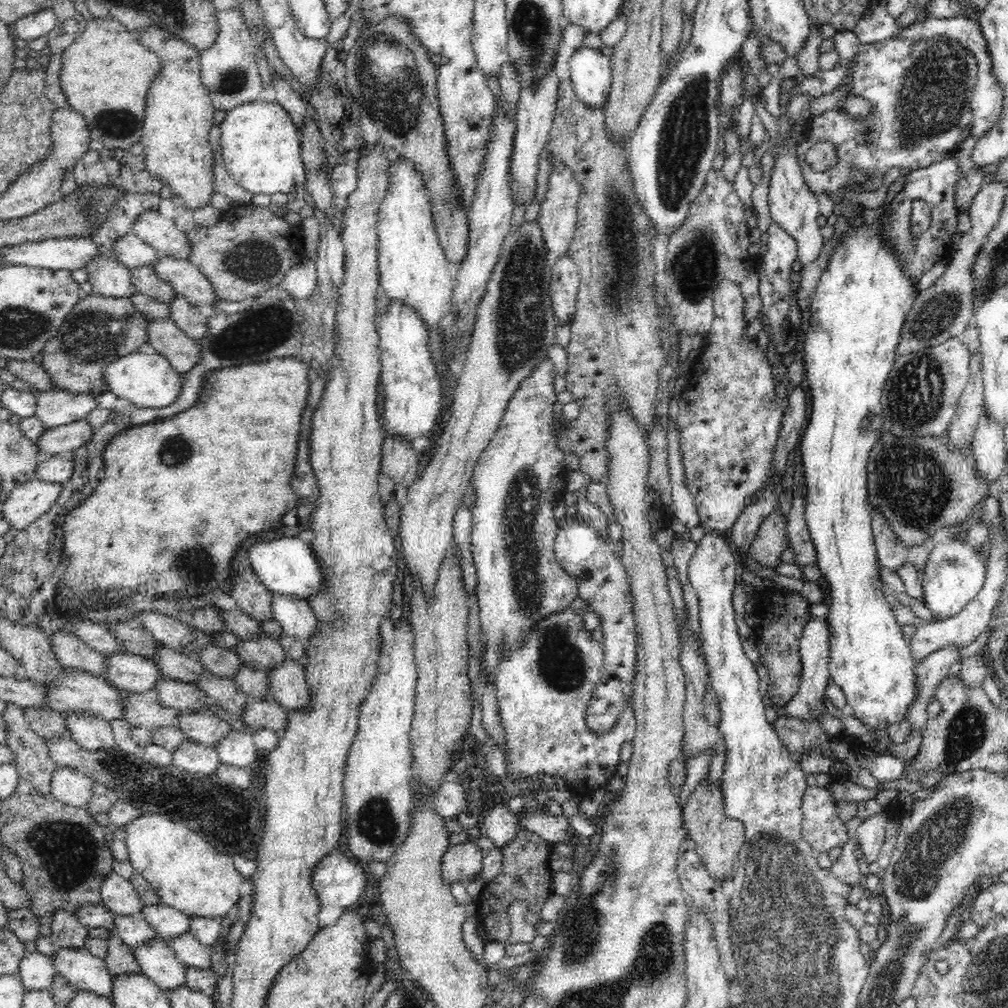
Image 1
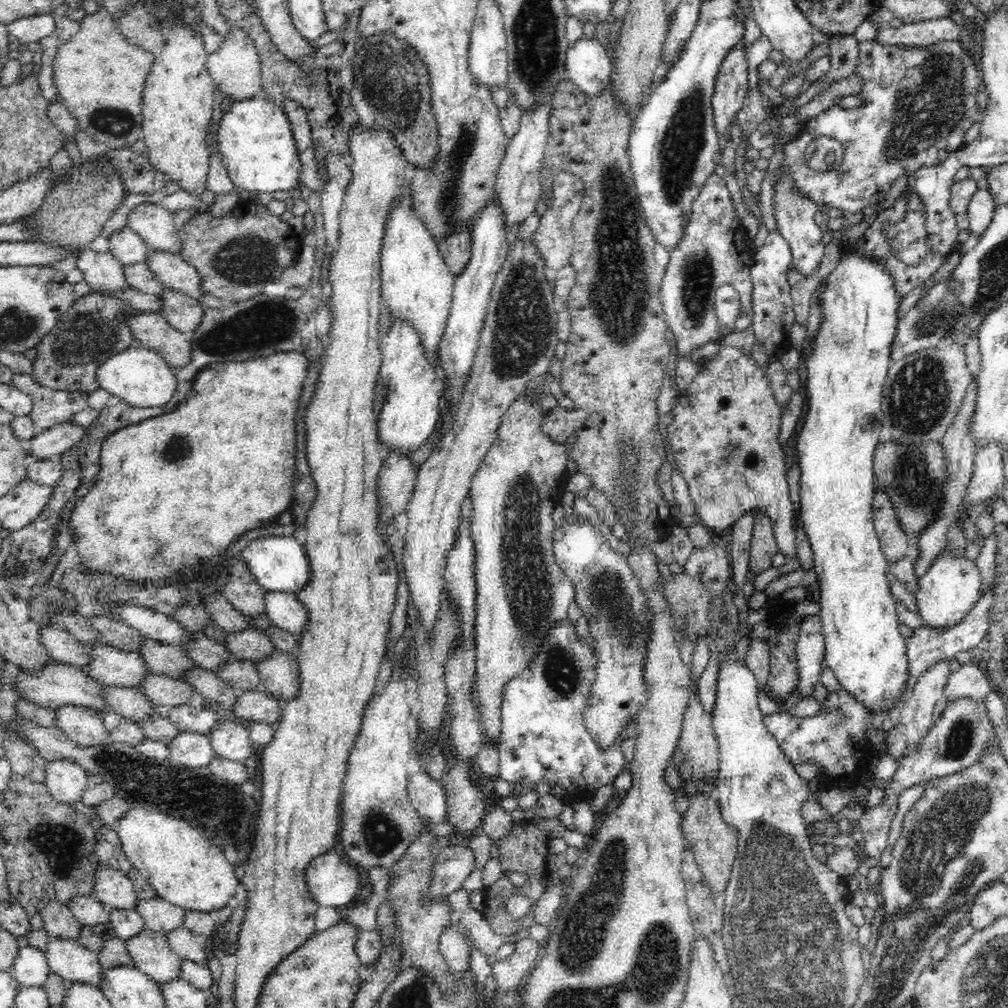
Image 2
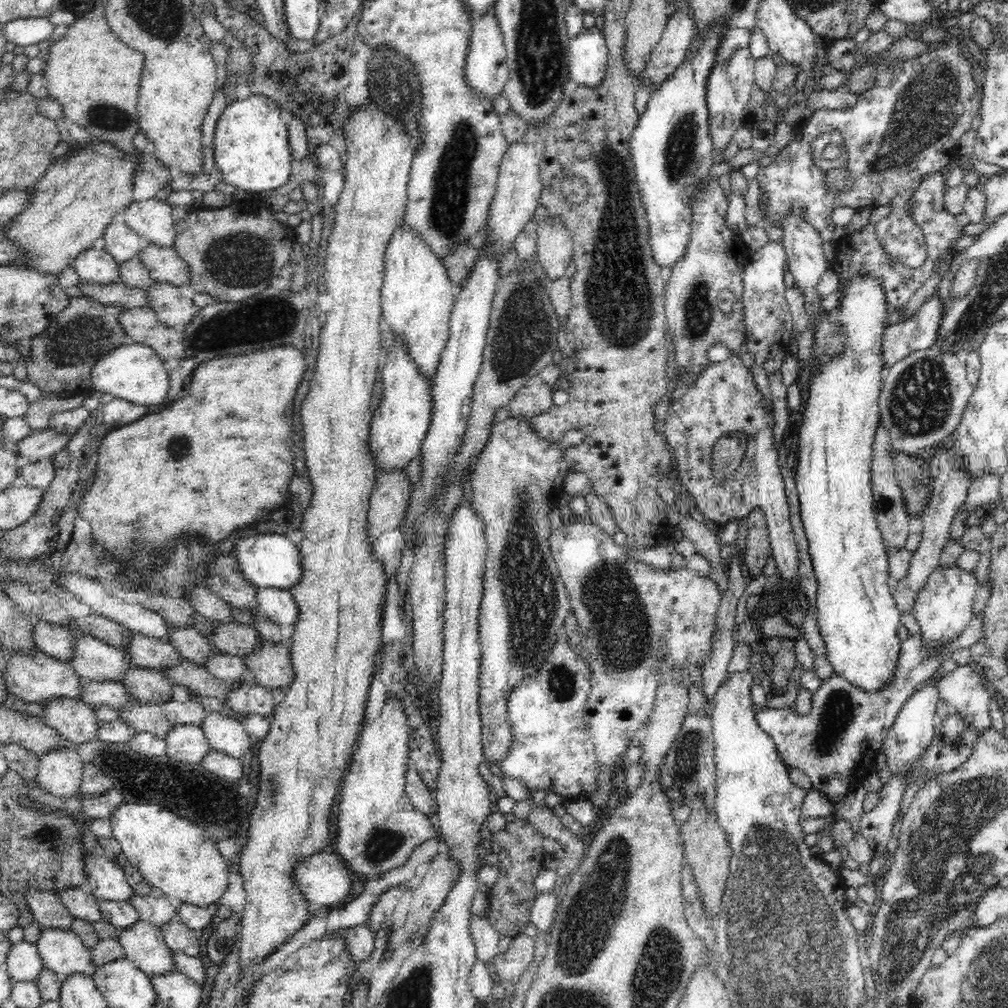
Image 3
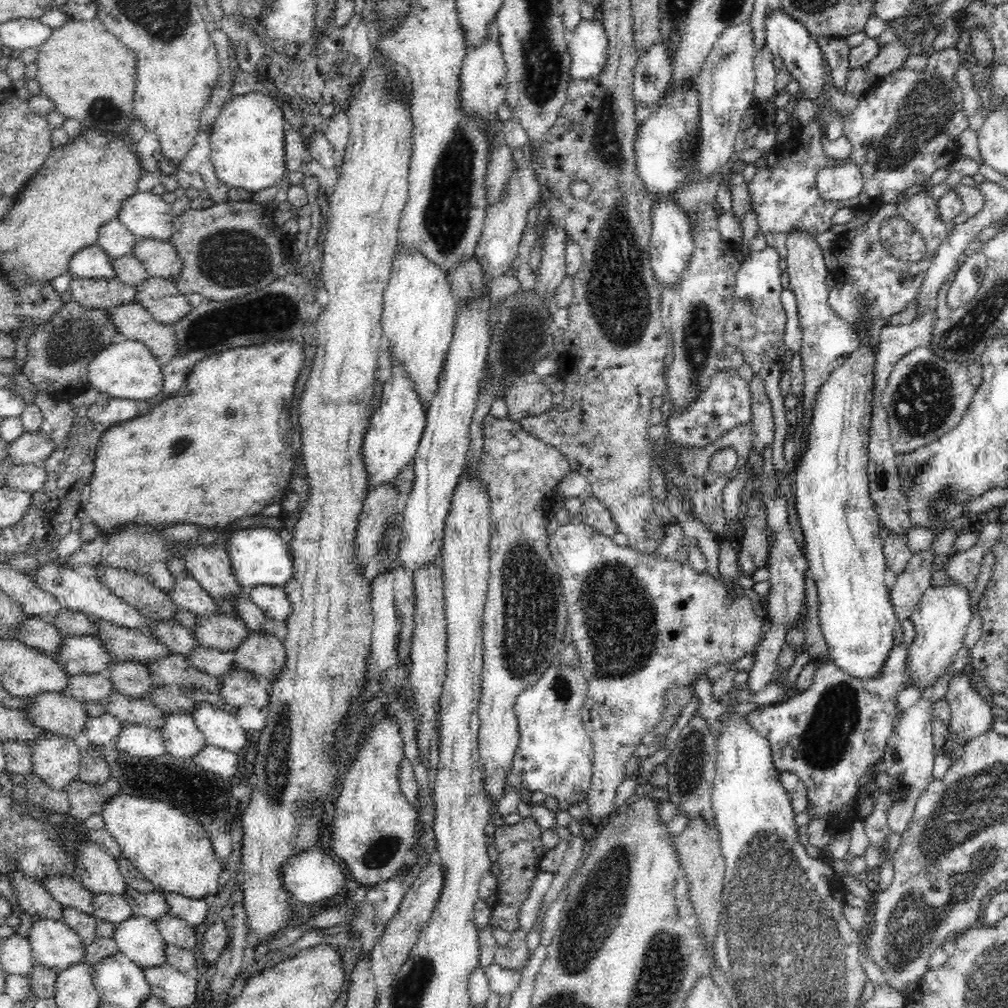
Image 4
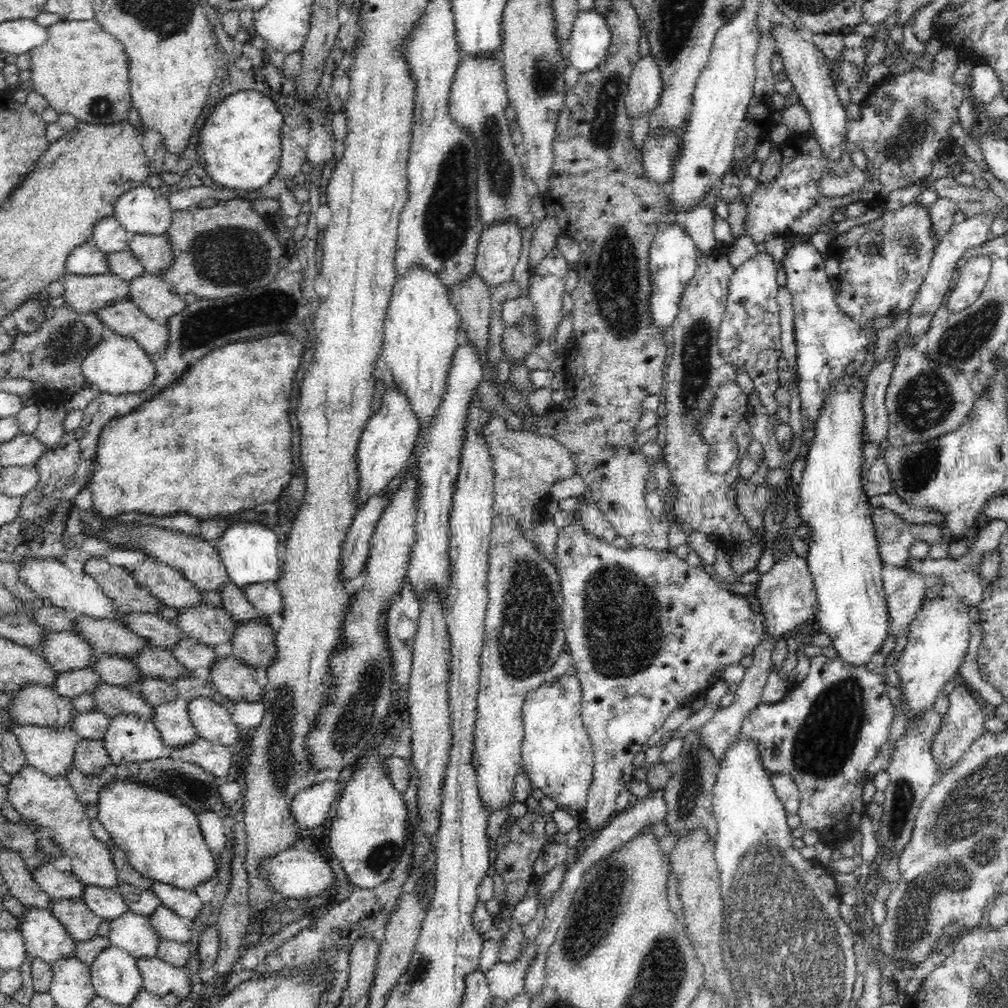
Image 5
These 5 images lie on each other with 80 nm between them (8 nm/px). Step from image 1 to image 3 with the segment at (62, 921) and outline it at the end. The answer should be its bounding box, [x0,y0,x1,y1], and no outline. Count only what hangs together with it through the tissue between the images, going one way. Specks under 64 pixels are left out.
[25,890,72,930]

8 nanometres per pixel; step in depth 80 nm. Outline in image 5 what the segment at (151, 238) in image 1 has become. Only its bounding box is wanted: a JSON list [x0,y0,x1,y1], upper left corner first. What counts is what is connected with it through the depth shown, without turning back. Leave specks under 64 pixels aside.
[113,185,172,235]

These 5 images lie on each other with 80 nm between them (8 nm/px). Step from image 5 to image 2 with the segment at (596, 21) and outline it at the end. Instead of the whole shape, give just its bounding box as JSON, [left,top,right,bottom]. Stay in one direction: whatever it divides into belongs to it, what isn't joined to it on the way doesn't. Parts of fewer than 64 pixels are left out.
[565,36,613,99]

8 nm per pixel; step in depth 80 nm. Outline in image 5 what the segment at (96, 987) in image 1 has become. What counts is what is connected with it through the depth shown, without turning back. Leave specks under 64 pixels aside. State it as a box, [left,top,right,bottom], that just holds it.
[18,907,76,965]

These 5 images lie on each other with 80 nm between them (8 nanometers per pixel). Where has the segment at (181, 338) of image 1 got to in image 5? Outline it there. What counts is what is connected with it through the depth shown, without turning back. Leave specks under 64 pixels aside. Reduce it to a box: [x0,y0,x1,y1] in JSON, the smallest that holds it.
[97,298,169,356]

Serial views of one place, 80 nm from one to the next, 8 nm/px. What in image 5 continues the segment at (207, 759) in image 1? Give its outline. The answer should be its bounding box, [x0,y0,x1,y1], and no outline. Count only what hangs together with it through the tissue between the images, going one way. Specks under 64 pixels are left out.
[151,699,200,751]

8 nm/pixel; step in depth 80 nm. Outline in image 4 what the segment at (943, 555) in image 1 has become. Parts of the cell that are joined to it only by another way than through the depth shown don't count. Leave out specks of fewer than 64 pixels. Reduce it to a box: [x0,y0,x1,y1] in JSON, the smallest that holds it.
[910,583,972,694]

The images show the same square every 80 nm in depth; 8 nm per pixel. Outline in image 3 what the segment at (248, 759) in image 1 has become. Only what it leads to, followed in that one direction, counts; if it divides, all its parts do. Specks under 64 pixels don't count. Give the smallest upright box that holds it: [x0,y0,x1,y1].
[201,709,253,759]

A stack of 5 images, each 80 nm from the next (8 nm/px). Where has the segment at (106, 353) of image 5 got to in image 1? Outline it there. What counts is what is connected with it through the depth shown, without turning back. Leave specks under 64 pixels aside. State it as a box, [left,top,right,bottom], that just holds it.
[104,352,182,408]

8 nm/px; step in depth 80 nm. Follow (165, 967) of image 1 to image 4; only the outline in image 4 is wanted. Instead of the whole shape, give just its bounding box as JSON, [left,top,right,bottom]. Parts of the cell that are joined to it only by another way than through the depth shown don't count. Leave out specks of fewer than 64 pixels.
[111,915,166,968]

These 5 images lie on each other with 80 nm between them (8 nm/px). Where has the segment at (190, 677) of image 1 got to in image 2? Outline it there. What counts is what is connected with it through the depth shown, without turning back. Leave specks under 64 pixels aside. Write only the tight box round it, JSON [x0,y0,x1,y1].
[138,638,195,679]

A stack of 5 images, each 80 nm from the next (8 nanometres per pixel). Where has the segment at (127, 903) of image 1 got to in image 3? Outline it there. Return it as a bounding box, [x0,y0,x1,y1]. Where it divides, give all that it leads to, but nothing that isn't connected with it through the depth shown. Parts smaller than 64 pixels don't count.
[86,852,135,901]

